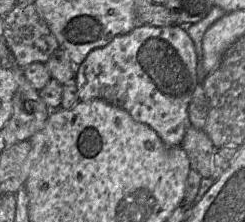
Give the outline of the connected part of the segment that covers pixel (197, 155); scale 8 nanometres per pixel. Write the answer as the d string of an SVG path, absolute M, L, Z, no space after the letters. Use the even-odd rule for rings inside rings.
M191 125L180 146L186 152L191 168L203 178L210 178L213 171L212 157L215 146L204 130L196 129Z

